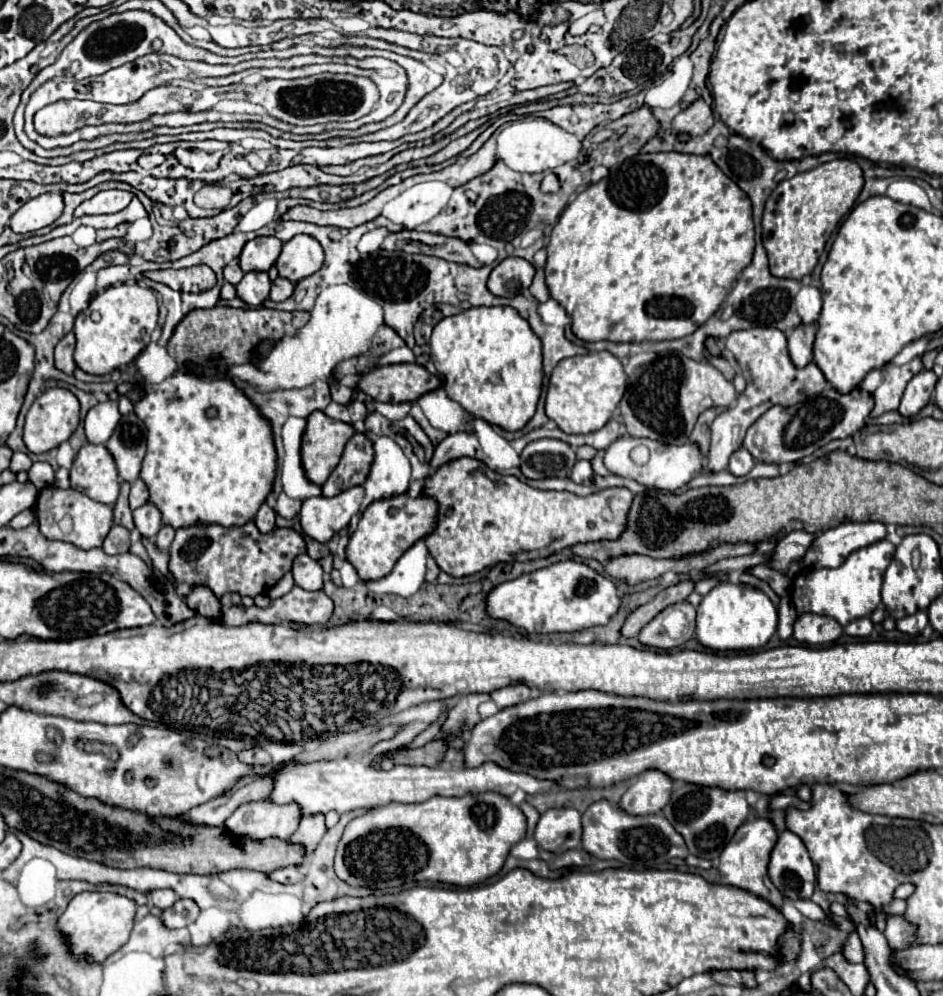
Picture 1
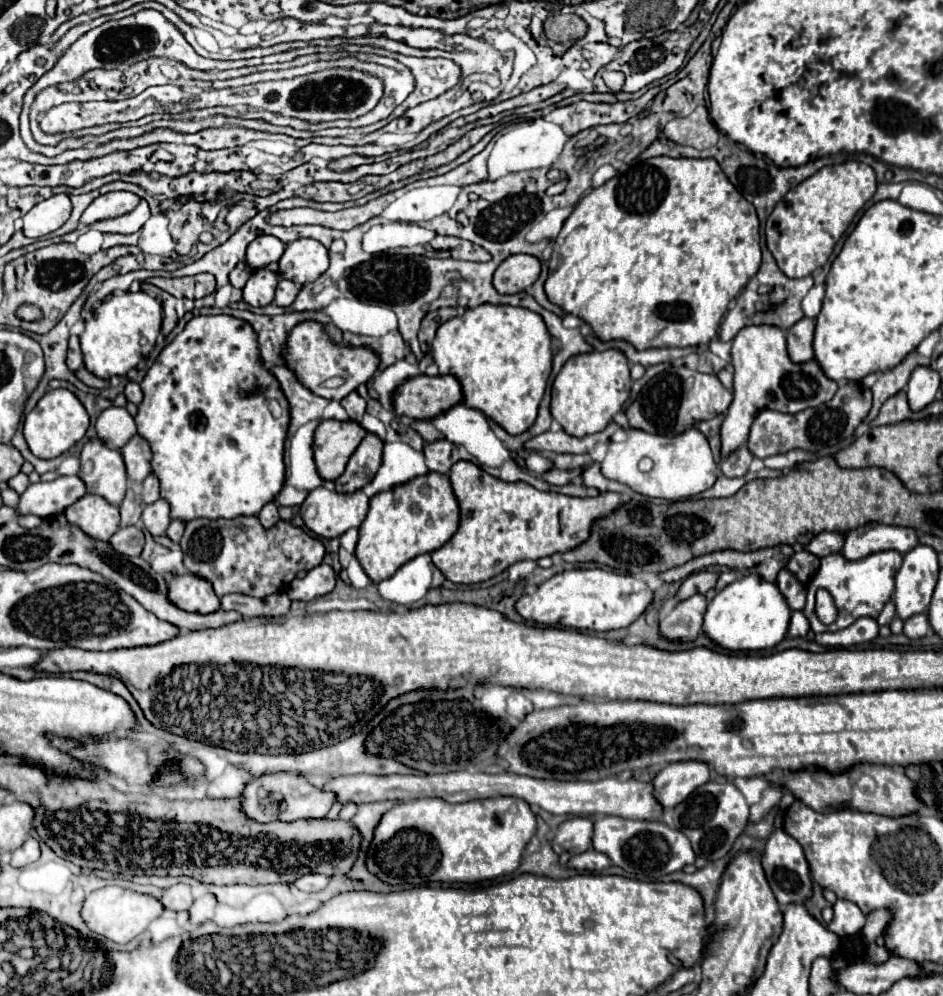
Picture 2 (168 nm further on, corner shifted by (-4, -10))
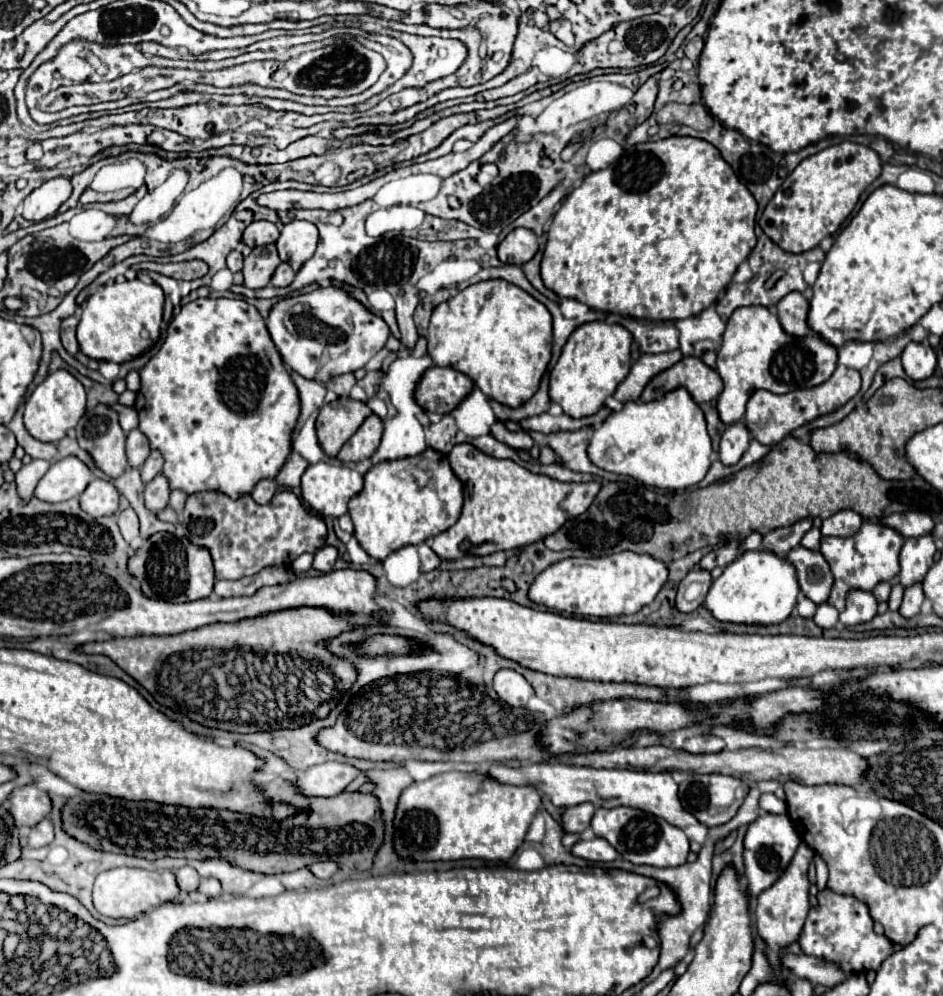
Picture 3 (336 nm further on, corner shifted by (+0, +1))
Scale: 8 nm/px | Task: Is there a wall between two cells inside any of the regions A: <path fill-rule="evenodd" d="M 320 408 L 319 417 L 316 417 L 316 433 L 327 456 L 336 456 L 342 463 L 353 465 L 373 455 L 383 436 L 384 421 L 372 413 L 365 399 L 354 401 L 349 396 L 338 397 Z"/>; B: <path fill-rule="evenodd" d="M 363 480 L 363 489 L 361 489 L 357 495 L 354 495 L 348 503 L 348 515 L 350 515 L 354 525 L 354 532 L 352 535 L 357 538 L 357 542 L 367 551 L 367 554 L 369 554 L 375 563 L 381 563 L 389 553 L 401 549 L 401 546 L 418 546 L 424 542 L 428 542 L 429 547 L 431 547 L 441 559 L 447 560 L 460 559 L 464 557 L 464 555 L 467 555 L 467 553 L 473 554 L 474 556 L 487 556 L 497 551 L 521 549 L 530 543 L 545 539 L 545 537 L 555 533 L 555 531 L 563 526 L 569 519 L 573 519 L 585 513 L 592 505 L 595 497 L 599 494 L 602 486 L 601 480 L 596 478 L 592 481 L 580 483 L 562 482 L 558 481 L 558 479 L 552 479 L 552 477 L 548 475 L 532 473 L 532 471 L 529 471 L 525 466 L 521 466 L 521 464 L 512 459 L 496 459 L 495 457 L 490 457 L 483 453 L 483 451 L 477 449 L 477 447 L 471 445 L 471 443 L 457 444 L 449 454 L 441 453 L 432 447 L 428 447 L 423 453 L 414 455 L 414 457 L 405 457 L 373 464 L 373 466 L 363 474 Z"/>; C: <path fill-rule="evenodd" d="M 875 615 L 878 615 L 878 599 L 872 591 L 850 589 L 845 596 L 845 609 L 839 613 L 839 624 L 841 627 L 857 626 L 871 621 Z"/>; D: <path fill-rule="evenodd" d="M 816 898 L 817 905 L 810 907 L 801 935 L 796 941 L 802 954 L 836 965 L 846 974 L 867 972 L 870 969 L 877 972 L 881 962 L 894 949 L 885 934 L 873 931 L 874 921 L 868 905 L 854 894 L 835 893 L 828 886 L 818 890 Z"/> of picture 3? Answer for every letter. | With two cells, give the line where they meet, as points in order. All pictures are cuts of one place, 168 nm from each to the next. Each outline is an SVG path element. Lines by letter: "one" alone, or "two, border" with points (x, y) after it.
A: two, border (372, 413), (345, 441), (336, 456)
B: two, border (448, 454), (447, 458), (452, 470), (463, 483), (463, 503), (457, 520), (427, 541)
C: one
D: one

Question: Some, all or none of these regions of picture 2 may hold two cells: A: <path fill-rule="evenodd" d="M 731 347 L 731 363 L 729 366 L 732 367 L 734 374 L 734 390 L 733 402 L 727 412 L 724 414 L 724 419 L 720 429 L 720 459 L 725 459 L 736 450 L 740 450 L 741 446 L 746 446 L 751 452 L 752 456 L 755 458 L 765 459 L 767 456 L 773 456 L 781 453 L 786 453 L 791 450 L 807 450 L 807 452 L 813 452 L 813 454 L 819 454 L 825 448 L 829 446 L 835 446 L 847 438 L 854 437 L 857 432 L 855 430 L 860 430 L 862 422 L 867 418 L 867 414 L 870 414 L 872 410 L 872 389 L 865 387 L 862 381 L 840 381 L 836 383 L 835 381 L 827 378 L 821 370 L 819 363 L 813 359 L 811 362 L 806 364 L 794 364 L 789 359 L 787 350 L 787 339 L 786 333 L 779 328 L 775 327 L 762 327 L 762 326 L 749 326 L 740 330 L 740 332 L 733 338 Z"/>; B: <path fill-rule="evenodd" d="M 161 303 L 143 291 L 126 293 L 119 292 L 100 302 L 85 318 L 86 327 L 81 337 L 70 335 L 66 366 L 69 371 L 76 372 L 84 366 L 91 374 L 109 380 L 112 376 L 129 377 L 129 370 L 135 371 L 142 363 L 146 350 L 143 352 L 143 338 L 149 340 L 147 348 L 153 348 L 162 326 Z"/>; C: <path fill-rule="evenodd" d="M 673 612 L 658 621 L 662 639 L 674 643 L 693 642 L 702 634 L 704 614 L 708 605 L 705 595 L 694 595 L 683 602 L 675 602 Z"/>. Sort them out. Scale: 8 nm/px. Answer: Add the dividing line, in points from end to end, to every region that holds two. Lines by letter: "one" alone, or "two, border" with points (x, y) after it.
A: two, border (838, 383), (832, 397), (814, 407), (795, 413), (763, 408), (750, 425), (746, 445)
B: two, border (80, 338), (79, 346), (84, 365)
C: one

